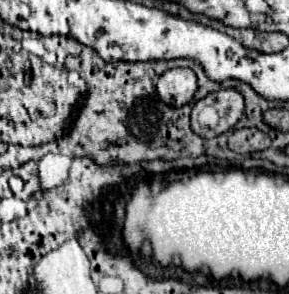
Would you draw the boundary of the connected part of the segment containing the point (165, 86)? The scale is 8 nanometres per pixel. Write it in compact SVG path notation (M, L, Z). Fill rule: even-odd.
M191 68L167 70L157 82L159 98L173 108L181 108L181 104L189 104L195 92L197 92L197 76Z

